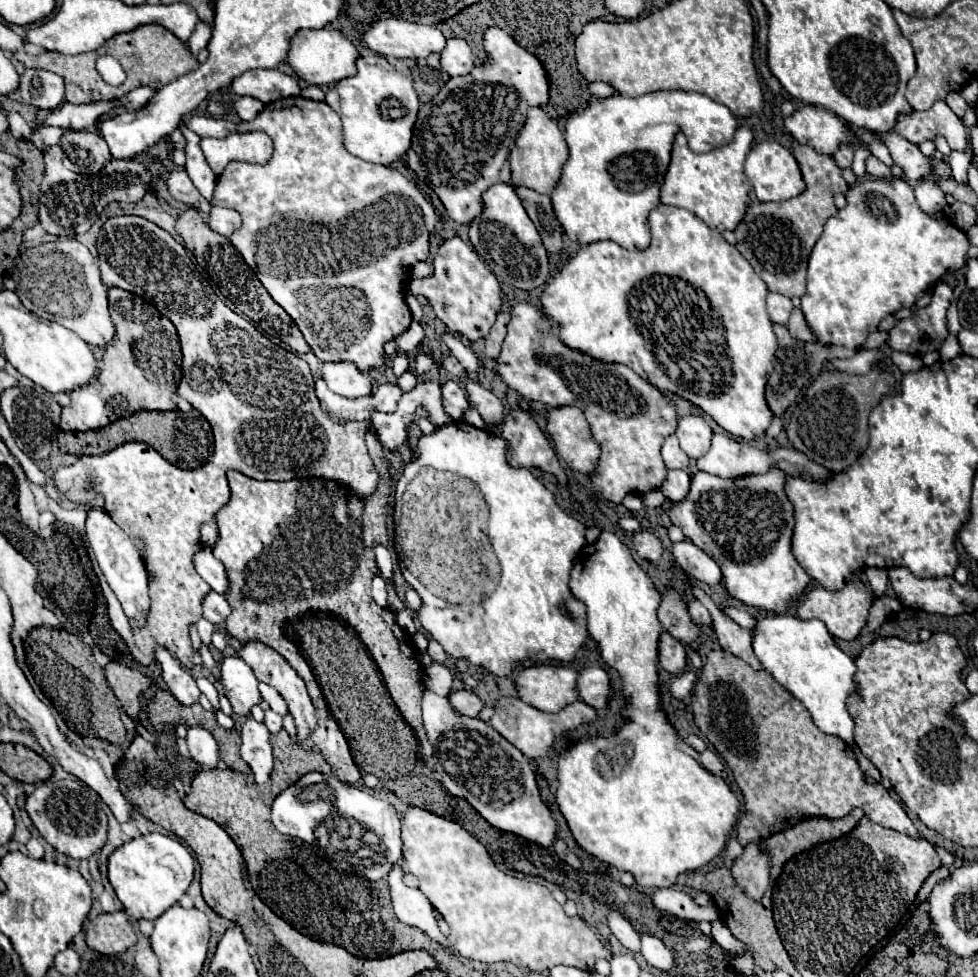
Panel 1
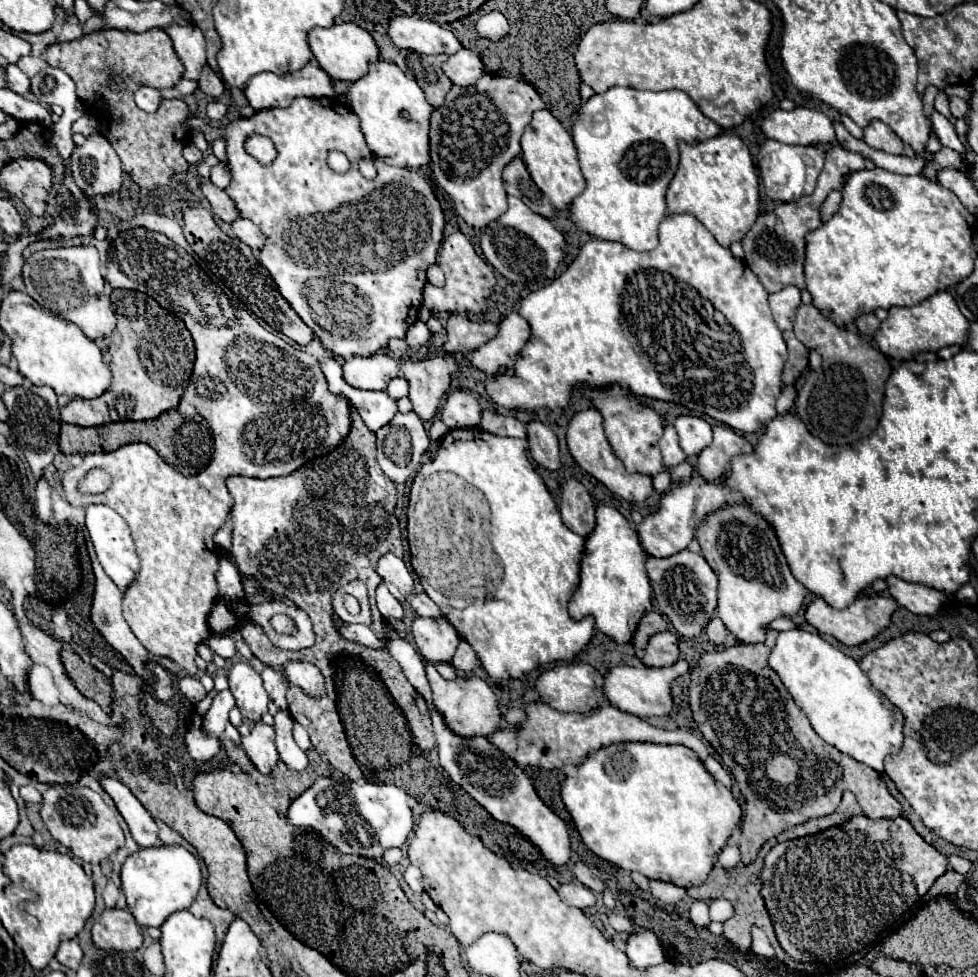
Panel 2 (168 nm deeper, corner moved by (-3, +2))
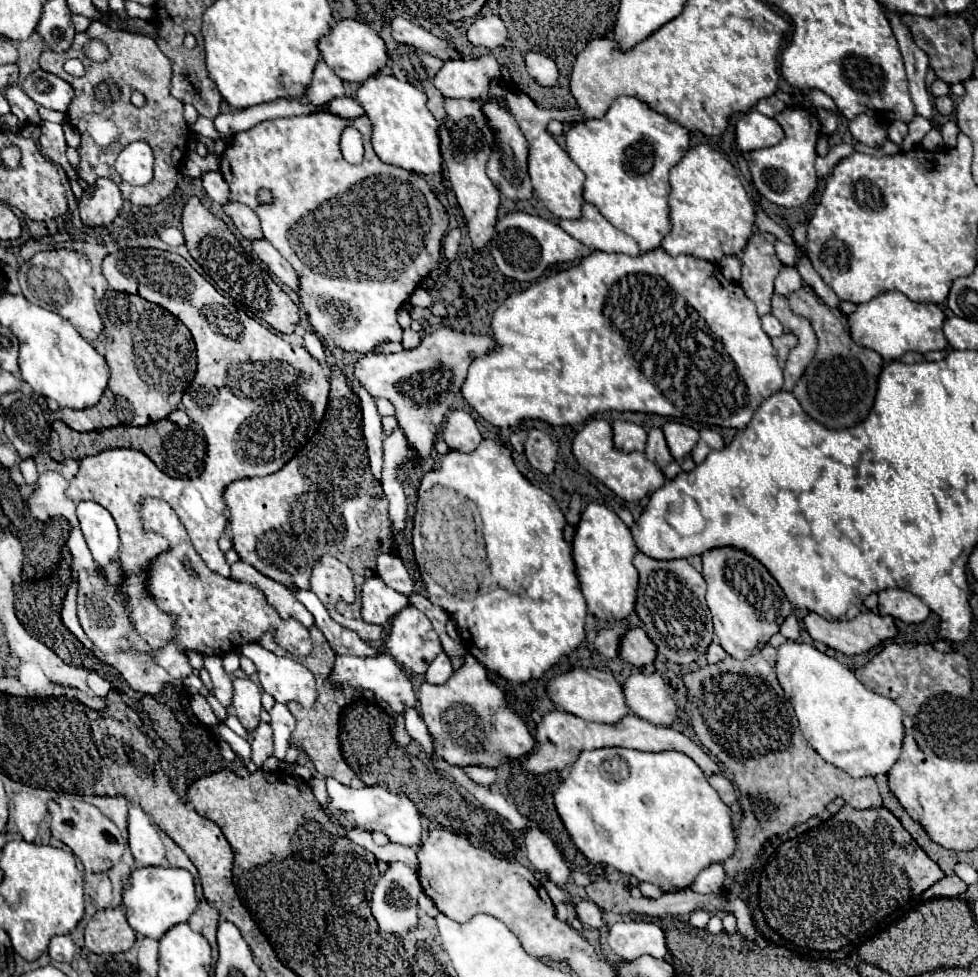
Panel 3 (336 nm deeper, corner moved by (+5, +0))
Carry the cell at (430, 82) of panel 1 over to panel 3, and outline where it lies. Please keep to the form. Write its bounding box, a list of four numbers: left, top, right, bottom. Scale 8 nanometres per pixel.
[426,88,446,122]

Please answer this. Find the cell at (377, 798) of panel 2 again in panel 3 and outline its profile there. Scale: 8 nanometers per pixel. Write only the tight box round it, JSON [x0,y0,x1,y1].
[324,778,422,846]

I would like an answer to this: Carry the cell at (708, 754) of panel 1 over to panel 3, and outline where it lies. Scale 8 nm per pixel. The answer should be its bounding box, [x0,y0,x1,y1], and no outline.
[708,774,736,806]

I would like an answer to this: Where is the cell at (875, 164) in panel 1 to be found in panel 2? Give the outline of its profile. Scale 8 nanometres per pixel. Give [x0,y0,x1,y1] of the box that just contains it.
[864,120,904,154]

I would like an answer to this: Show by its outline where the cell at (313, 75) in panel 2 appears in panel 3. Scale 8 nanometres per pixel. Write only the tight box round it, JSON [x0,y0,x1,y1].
[304,60,344,106]

